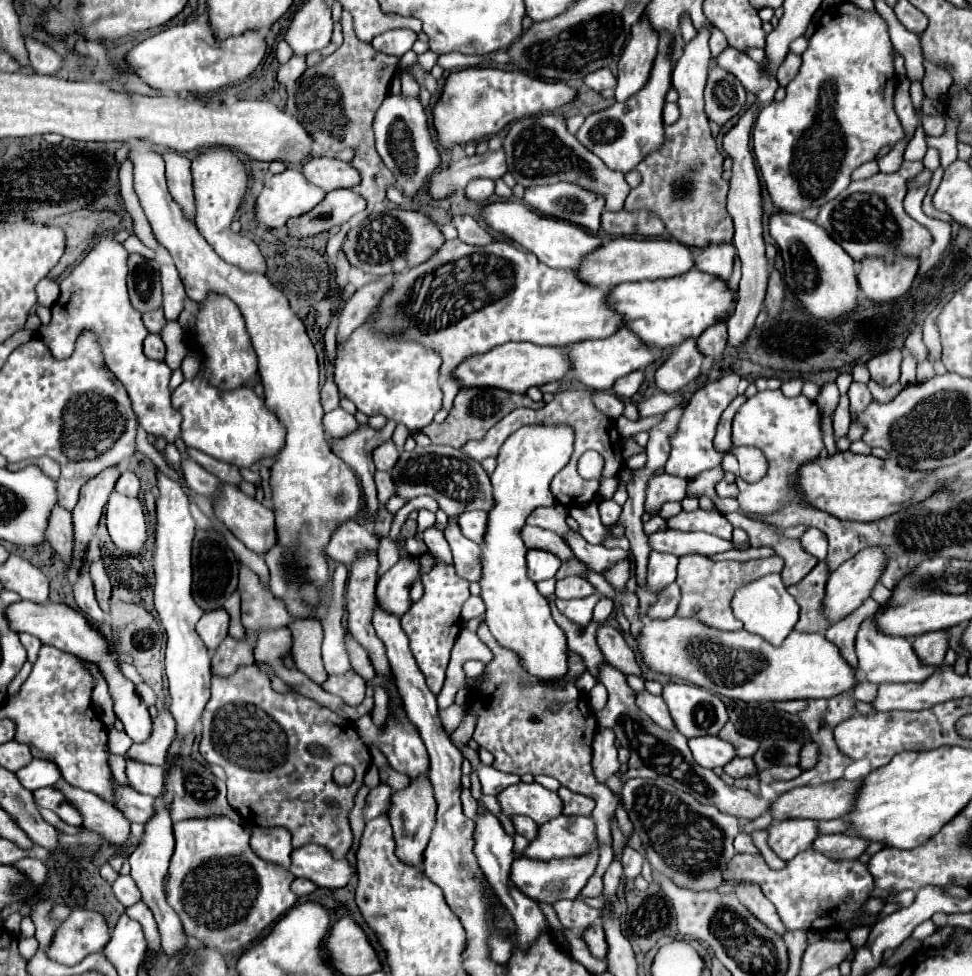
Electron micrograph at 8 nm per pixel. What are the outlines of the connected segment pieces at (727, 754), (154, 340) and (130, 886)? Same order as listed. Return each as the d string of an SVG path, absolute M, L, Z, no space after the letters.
M712 735L694 737L694 739L688 739L688 745L696 763L706 769L724 767L736 757L734 745L720 737L712 737Z
M148 335L144 339L144 355L154 361L164 361L164 343L158 335Z
M118 875L118 879L112 885L112 891L116 895L116 899L124 905L124 907L132 907L140 901L140 893L136 883L132 881L130 875Z

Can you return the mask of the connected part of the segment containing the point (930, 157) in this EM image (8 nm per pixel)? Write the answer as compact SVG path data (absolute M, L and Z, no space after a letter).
M928 147L928 151L926 151L926 155L924 155L922 163L924 163L924 167L926 167L926 169L936 171L936 169L940 167L940 151L938 151L938 149L934 149L934 147Z

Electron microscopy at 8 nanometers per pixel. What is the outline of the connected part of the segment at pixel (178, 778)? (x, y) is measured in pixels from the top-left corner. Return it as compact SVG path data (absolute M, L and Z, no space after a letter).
M182 753L174 759L170 759L170 767L166 769L166 781L164 781L164 801L170 811L172 821L192 819L192 817L210 817L210 815L226 815L232 821L240 823L240 815L230 807L226 799L226 785L220 781L206 763L196 761L190 753Z

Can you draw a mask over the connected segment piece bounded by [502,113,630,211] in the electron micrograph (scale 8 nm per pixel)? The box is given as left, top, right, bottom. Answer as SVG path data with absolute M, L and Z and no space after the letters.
M544 113L518 119L510 125L502 149L506 153L508 171L524 187L570 181L594 193L602 193L606 197L608 211L622 211L624 201L630 193L630 185L624 181L624 173L608 169L574 135L570 135L570 131L566 129L566 119L562 115Z

